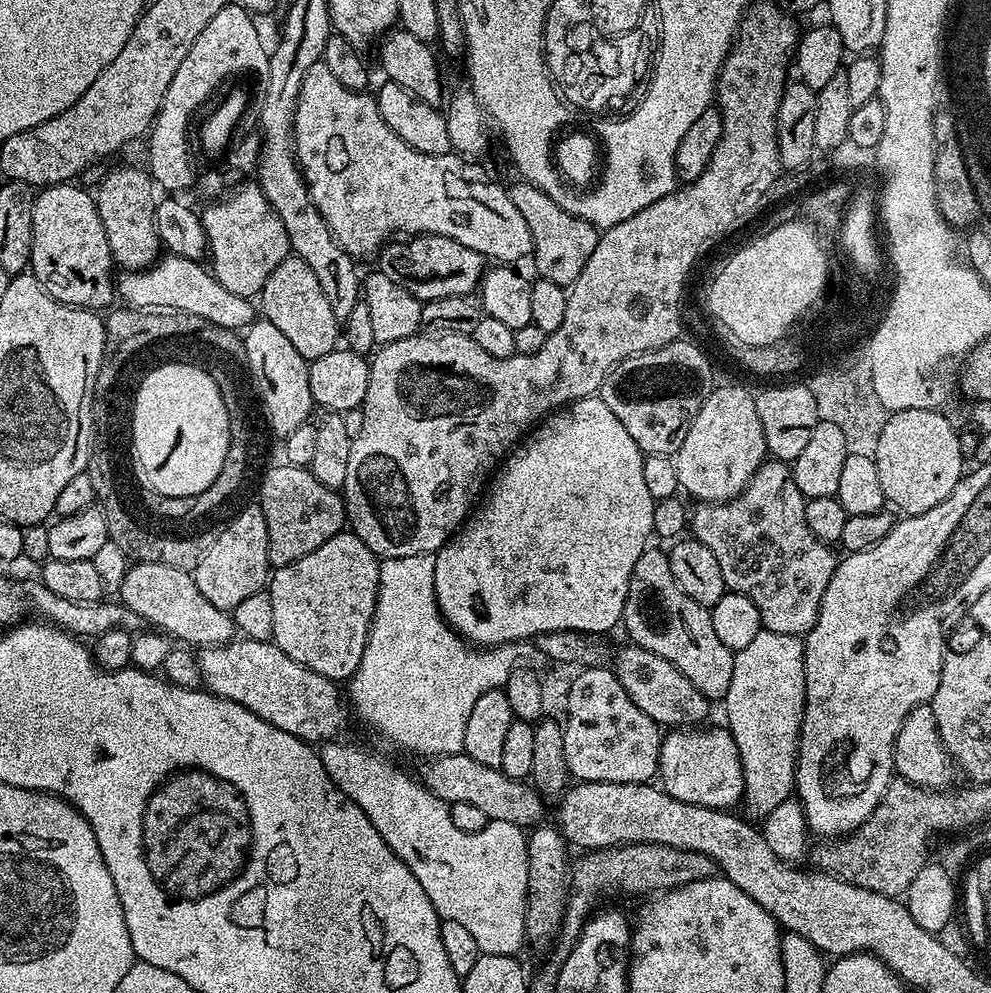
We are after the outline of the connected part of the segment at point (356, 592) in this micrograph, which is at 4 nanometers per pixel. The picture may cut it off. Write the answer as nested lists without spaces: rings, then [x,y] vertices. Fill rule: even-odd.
[[[351,530],[339,532],[330,542],[322,542],[318,550],[275,569],[266,585],[274,605],[272,643],[290,654],[294,662],[322,674],[328,680],[347,682],[360,669],[360,659],[368,641],[372,615],[376,609],[380,560],[368,549],[366,542]]]

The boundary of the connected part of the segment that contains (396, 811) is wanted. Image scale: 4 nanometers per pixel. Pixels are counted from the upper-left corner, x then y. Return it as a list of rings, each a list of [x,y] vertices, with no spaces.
[[[328,742],[319,749],[326,774],[330,774],[336,788],[349,796],[366,814],[366,818],[374,822],[386,846],[390,846],[393,854],[412,871],[414,878],[422,882],[422,890],[426,890],[426,898],[430,898],[441,920],[466,926],[466,930],[474,934],[474,942],[478,942],[483,955],[516,956],[520,944],[522,948],[526,940],[524,919],[528,904],[528,853],[524,850],[512,852],[513,824],[489,820],[478,834],[462,834],[462,830],[450,822],[448,805],[424,787],[415,775],[407,776],[402,769],[387,764],[382,757],[356,744],[340,743],[344,742]]]

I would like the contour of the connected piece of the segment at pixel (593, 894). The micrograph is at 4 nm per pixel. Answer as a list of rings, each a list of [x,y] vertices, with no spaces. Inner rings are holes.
[[[618,844],[614,848],[598,848],[589,851],[580,861],[575,861],[570,872],[570,891],[567,893],[564,921],[558,935],[559,943],[564,946],[575,944],[580,933],[584,931],[584,925],[597,911],[600,896],[607,892],[648,892],[644,894],[656,894],[661,890],[681,888],[683,884],[709,880],[717,875],[718,869],[714,861],[706,854],[698,854],[694,850],[678,850],[674,846],[662,846],[661,844]]]

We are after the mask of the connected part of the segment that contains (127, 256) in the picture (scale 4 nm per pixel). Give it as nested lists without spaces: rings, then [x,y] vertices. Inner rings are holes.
[[[143,167],[140,168],[116,168],[106,173],[100,189],[94,192],[96,213],[98,218],[102,218],[112,259],[125,272],[141,272],[143,268],[151,268],[162,255],[162,245],[154,226],[158,196],[152,193],[152,177]]]

